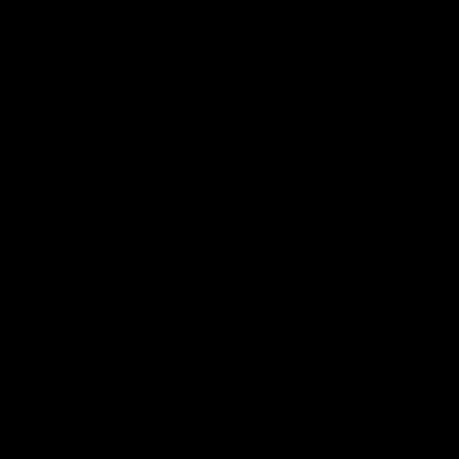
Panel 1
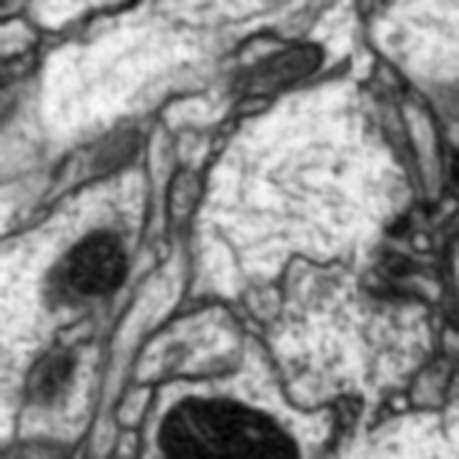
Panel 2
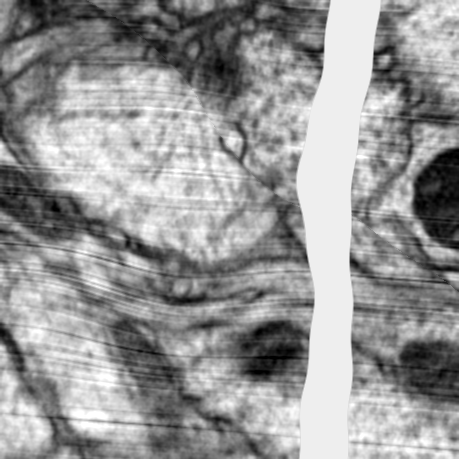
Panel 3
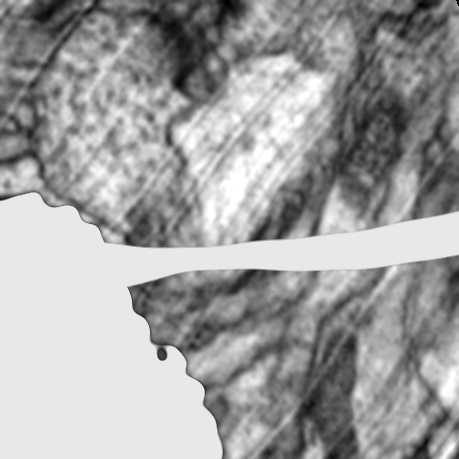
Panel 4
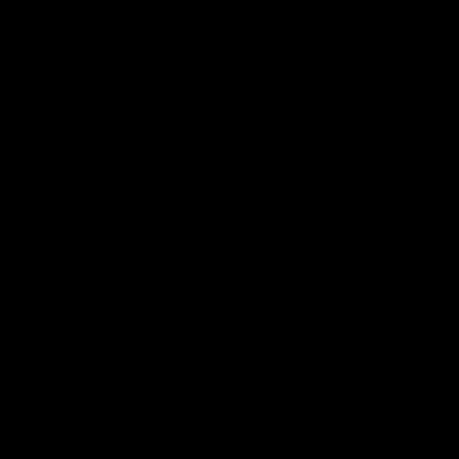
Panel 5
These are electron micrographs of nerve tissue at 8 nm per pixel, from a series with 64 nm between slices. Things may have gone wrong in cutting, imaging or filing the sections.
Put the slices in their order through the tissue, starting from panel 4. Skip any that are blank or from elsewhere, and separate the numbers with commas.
4, 3, 2

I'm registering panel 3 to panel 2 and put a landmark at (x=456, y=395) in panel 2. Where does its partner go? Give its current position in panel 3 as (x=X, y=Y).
(x=304, y=5)

